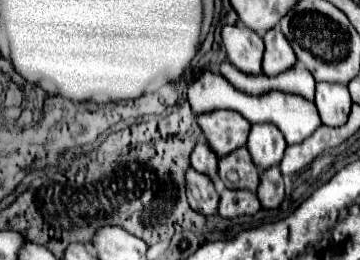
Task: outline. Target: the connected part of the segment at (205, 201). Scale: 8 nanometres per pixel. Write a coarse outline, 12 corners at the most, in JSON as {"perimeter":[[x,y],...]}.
{"perimeter":[[187,171],[187,197],[193,211],[215,215],[219,193],[213,181]]}

